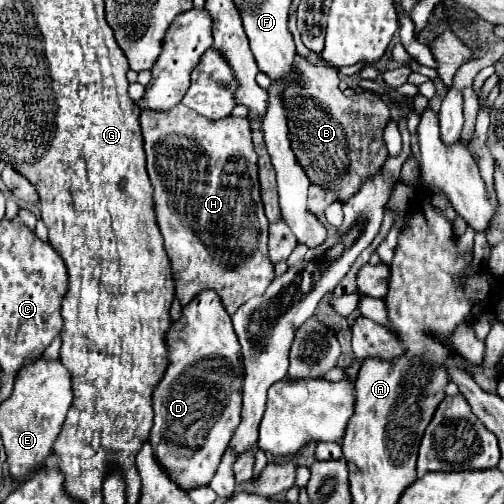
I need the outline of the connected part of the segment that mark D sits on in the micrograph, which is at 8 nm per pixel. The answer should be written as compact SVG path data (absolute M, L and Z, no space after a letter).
M212 290L200 292L168 332L170 364L154 390L154 428L150 444L156 460L168 474L192 490L206 486L220 464L224 450L240 424L244 366L232 318L220 296Z

